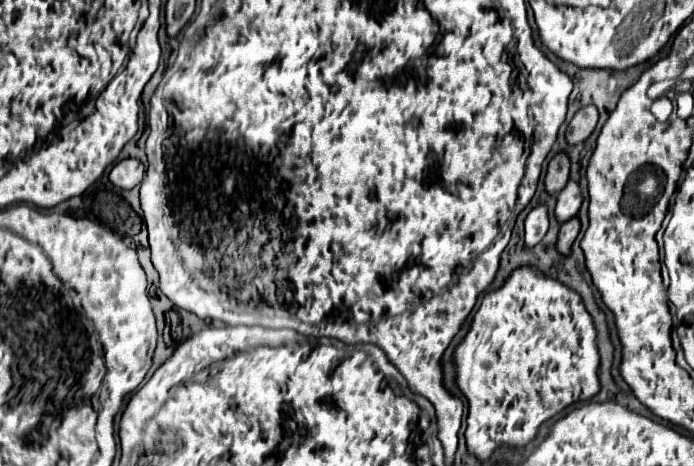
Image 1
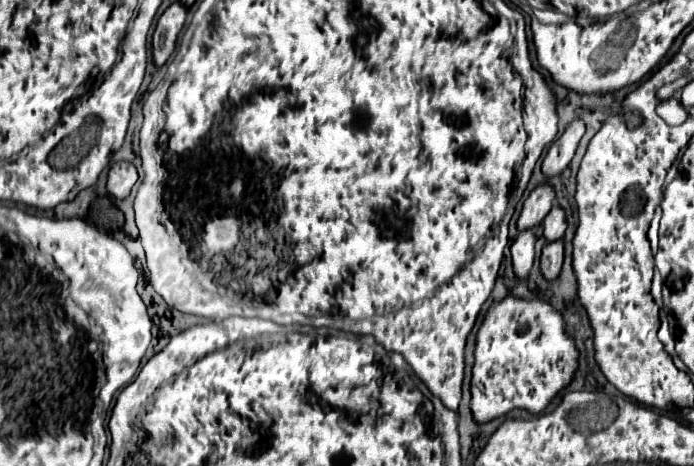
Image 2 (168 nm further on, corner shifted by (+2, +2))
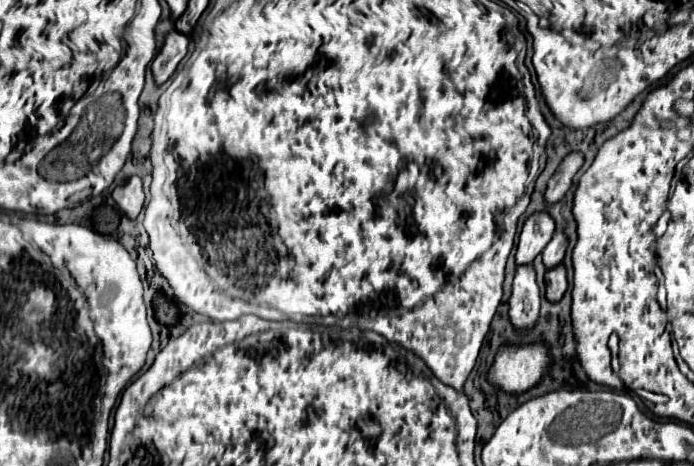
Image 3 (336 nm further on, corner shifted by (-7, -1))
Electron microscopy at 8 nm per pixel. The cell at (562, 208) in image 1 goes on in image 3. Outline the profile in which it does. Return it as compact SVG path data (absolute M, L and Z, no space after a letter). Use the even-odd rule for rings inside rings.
M556 231L552 241L546 245L546 249L542 251L542 259L544 259L544 265L550 269L550 267L556 267L558 263L562 263L564 255L566 255L566 247L568 247L568 237L564 231Z

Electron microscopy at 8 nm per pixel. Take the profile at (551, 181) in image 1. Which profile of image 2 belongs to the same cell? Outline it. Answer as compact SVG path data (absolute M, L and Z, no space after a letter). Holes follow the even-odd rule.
M547 184L537 186L523 204L521 216L517 220L517 232L537 228L549 214L549 210L553 206L553 198L555 198L555 190L551 186L547 186Z

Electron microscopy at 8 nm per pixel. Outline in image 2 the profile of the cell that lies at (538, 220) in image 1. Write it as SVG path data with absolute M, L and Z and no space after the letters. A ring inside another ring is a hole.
M527 230L527 232L521 232L511 246L513 272L519 282L527 280L529 270L533 266L533 244L535 244L535 234L531 230Z

